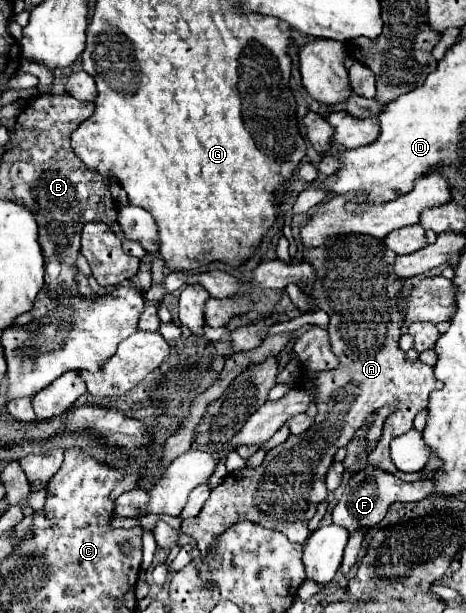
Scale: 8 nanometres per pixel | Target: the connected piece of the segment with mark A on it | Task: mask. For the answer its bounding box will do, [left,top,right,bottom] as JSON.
[184,236,438,560]

